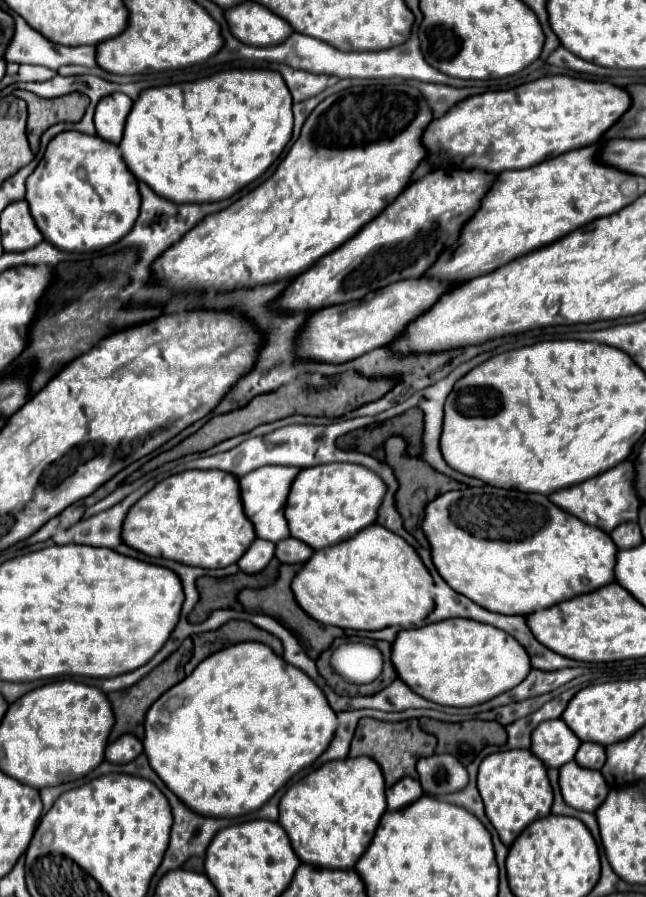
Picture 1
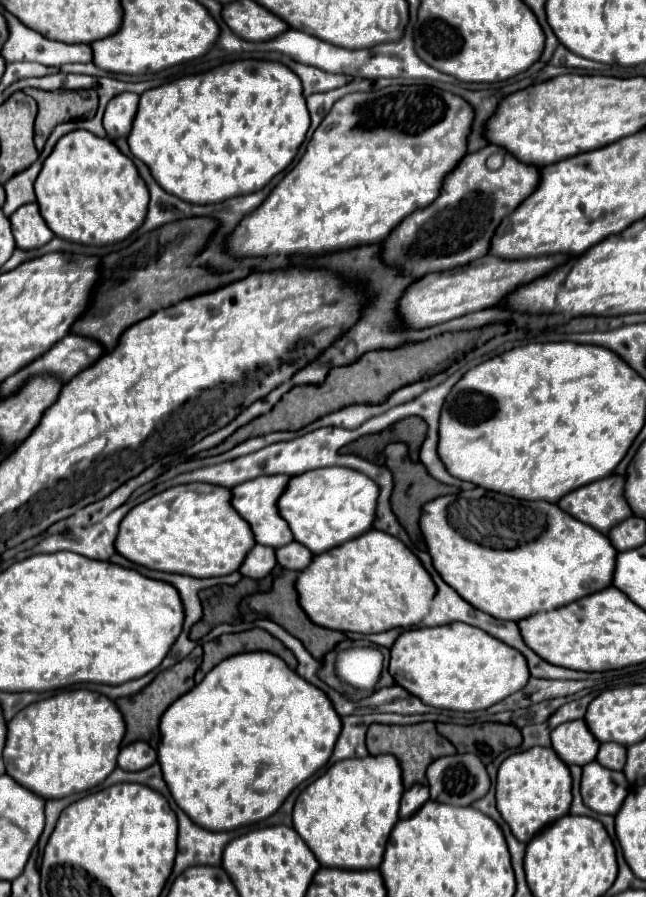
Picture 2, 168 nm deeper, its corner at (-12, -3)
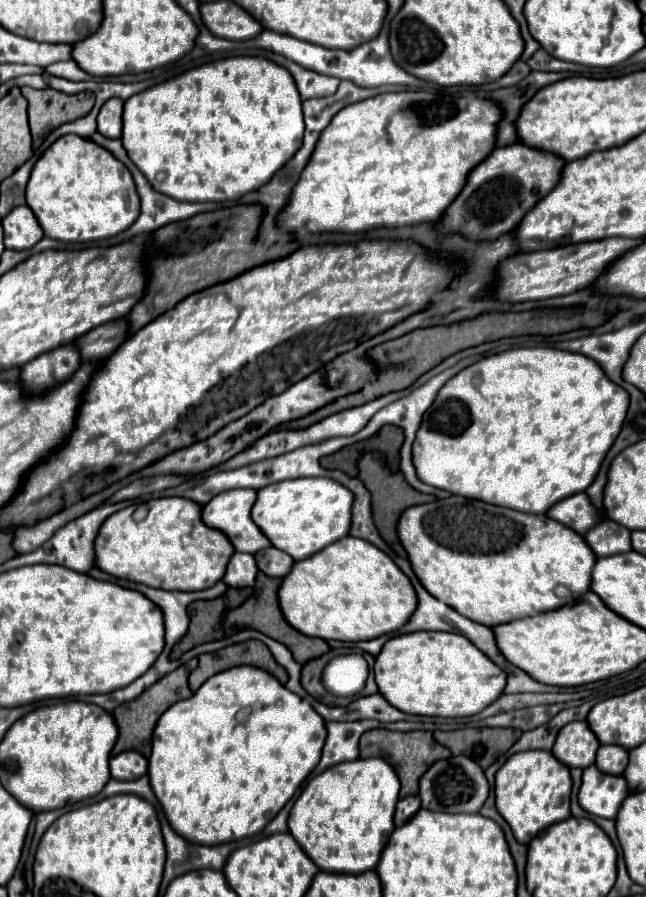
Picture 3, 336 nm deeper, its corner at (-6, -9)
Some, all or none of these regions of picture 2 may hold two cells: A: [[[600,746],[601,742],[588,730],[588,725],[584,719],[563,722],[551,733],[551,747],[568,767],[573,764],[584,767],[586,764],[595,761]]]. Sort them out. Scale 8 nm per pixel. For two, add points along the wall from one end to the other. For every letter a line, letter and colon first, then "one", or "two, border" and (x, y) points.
A: one

